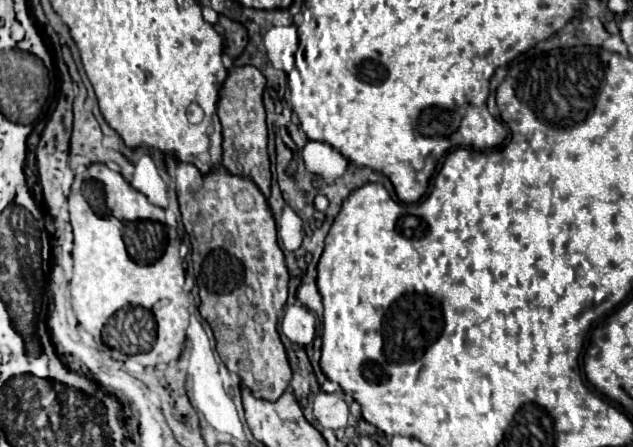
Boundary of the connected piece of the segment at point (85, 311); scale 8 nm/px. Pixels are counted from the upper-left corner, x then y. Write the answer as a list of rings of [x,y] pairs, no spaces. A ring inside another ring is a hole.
[[[104,164],[90,166],[74,180],[68,204],[70,224],[74,228],[74,276],[70,280],[70,296],[78,322],[88,332],[98,332],[116,310],[126,306],[148,306],[156,318],[154,354],[146,356],[146,352],[138,350],[134,358],[138,358],[142,366],[178,360],[186,340],[190,300],[184,290],[182,258],[178,256],[180,244],[176,234],[166,226],[164,210],[150,204],[120,172],[114,172]],[[90,178],[102,182],[104,190],[100,184],[92,184]]]

